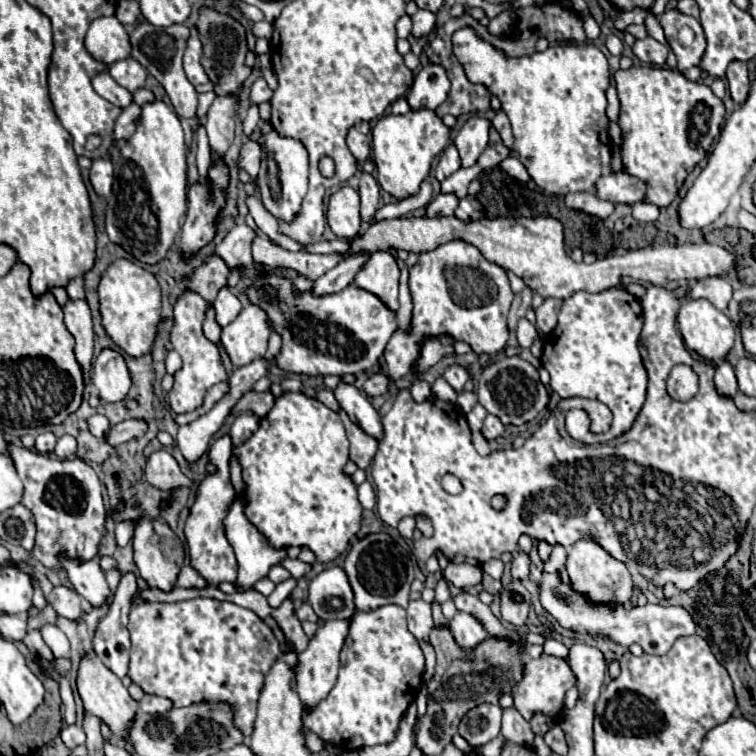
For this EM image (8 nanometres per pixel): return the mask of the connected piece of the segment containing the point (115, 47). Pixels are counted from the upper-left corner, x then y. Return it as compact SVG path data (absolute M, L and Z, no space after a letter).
M116 16L96 18L86 32L84 44L86 44L86 50L90 52L90 56L106 66L130 56L128 32L118 22Z

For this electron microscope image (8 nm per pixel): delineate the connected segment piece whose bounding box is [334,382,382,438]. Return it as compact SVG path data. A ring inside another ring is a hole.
M340 382L334 388L334 396L340 408L350 416L352 422L362 426L362 430L374 438L382 436L382 422L380 422L378 412L372 408L370 400L354 384Z

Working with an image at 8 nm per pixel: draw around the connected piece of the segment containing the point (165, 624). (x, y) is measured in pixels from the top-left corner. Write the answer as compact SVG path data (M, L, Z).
M194 598L172 604L142 602L130 608L128 632L132 638L128 676L146 694L164 696L172 700L174 708L190 706L194 702L226 702L232 706L234 726L246 738L252 734L260 686L266 672L281 654L280 643L272 628L252 610L236 606L234 602L220 602L212 598Z

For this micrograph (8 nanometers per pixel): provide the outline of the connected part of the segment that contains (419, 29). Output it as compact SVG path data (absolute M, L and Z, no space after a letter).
M418 10L412 16L412 36L414 38L428 36L434 30L434 22L436 22L436 16L434 14L430 14L428 10Z

